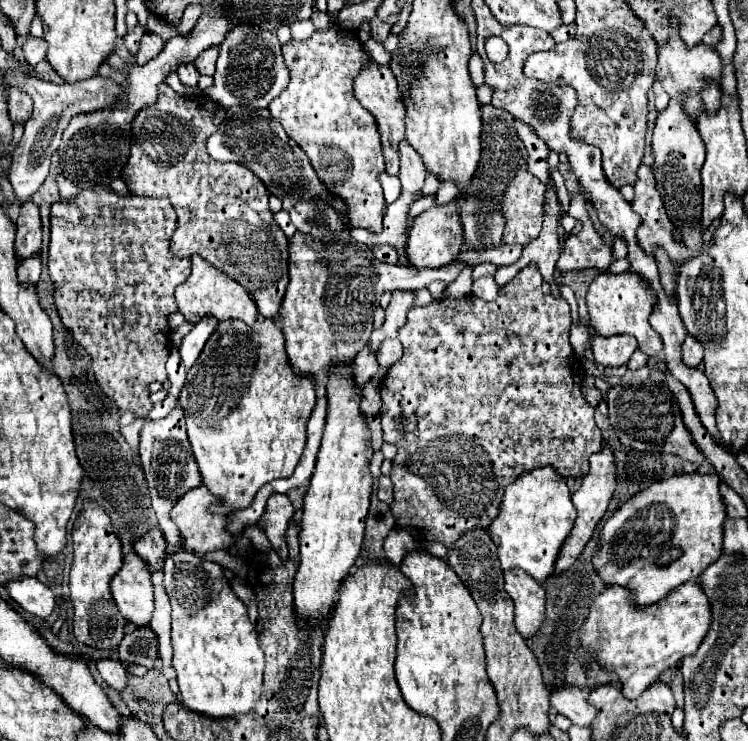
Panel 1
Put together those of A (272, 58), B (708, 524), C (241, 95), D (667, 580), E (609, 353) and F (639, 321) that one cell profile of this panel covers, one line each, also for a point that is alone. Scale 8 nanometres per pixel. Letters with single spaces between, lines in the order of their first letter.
A C
B D
E
F

